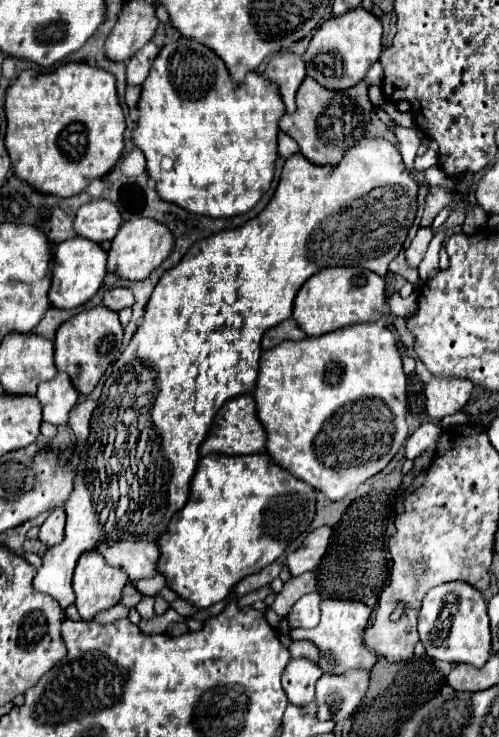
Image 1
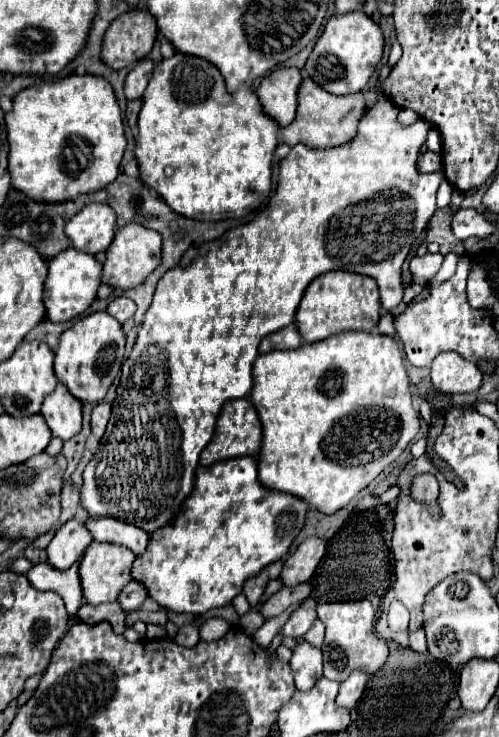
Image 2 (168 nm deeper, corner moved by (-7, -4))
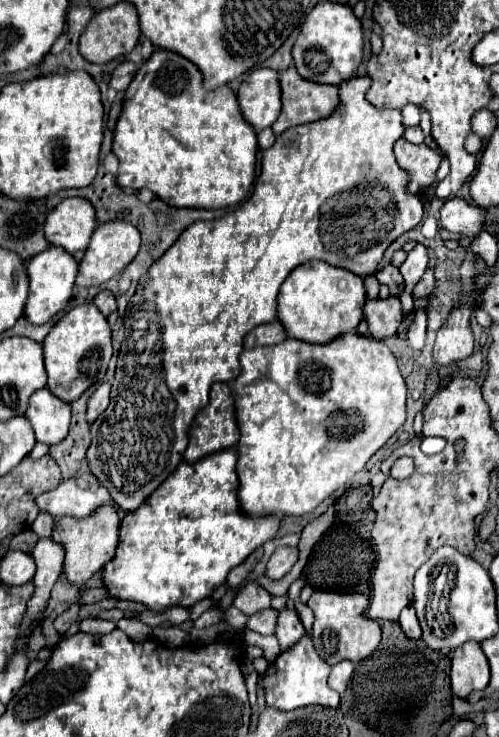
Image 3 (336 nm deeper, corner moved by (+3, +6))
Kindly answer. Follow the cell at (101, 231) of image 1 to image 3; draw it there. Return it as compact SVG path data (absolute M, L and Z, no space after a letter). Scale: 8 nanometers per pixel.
M65 198L53 208L45 220L45 236L53 246L65 248L69 254L85 250L95 232L95 208L87 198Z

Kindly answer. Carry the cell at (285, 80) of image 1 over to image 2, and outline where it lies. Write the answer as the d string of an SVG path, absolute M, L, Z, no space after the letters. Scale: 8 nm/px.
M275 68L265 76L257 88L257 98L263 112L273 118L279 126L289 126L297 110L297 90L303 74L297 68Z

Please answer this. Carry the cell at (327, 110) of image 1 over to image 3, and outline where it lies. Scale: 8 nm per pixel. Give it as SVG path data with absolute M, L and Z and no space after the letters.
M289 66L287 70L283 70L279 74L279 82L281 82L283 110L281 110L281 116L277 118L277 122L271 126L275 134L281 134L281 132L285 132L287 128L293 128L293 126L325 120L333 112L337 112L337 106L341 104L339 102L339 86L327 86L327 84L317 84L317 82L305 80L305 78L299 76L299 72L293 66Z

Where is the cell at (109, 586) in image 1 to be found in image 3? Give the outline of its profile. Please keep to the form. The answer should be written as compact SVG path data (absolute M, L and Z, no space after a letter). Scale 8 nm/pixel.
M111 506L99 508L91 518L85 520L75 520L75 518L63 518L55 524L53 538L65 546L65 578L73 586L85 586L87 580L103 570L103 566L115 556L115 548L119 544L119 524L121 518Z

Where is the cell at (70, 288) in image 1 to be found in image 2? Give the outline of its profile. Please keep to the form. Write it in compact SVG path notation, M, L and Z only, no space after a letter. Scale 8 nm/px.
M67 248L67 250L63 250L63 254L57 254L49 262L49 272L47 272L45 290L43 290L45 318L49 322L67 322L67 320L81 316L97 296L101 270L103 270L101 264L93 256L79 254L79 250Z

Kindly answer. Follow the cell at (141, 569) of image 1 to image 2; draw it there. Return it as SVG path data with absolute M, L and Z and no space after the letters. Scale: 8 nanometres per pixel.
M87 516L85 526L93 534L93 540L115 542L131 548L135 554L143 554L149 542L149 534L145 530L115 516Z

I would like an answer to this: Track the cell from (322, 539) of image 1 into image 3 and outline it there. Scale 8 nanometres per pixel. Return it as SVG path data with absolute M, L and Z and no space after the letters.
M279 546L273 552L273 556L269 558L269 562L267 562L267 576L271 580L283 578L293 568L297 558L299 558L299 548L295 548L295 546Z

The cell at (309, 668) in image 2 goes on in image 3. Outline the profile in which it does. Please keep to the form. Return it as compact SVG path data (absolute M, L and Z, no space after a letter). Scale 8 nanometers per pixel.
M287 608L281 610L275 636L281 644L281 652L287 652L291 648L291 644L297 644L297 640L301 640L305 636L305 628L303 628L297 612L291 612Z

